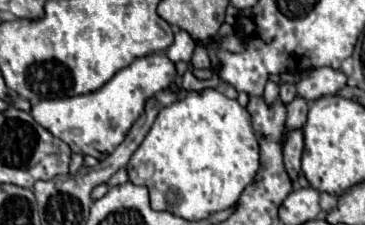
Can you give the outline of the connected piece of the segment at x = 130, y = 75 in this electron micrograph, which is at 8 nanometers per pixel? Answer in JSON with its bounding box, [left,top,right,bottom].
[30,53,176,159]

